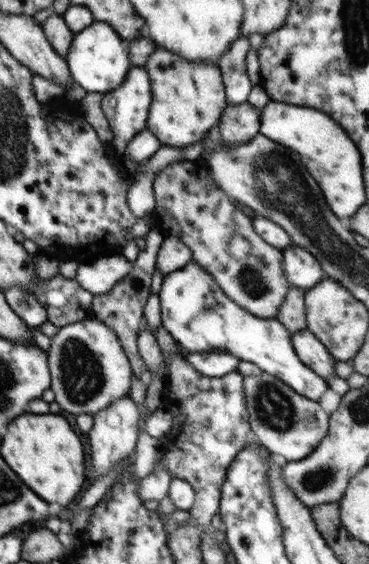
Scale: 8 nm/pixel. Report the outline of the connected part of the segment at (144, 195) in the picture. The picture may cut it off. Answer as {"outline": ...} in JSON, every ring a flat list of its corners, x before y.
{"outline":[[161,146,148,161,143,161,143,168,135,174,127,190,127,203,130,212,138,219,152,215,156,199,153,182,159,170,176,161,184,161,182,148]]}

